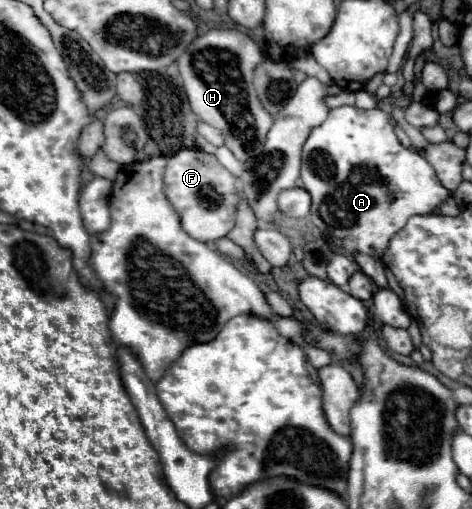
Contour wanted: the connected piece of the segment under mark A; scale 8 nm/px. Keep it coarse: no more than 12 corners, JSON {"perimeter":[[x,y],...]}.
{"perimeter":[[330,110],[302,150],[312,224],[382,258],[450,192],[390,114]]}

